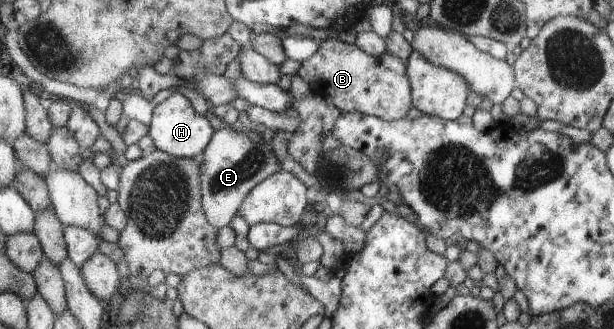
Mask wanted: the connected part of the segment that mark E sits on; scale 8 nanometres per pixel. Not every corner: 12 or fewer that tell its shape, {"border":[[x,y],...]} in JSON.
{"border":[[231,126],[198,160],[201,205],[230,225],[257,184],[282,170],[269,141]]}

